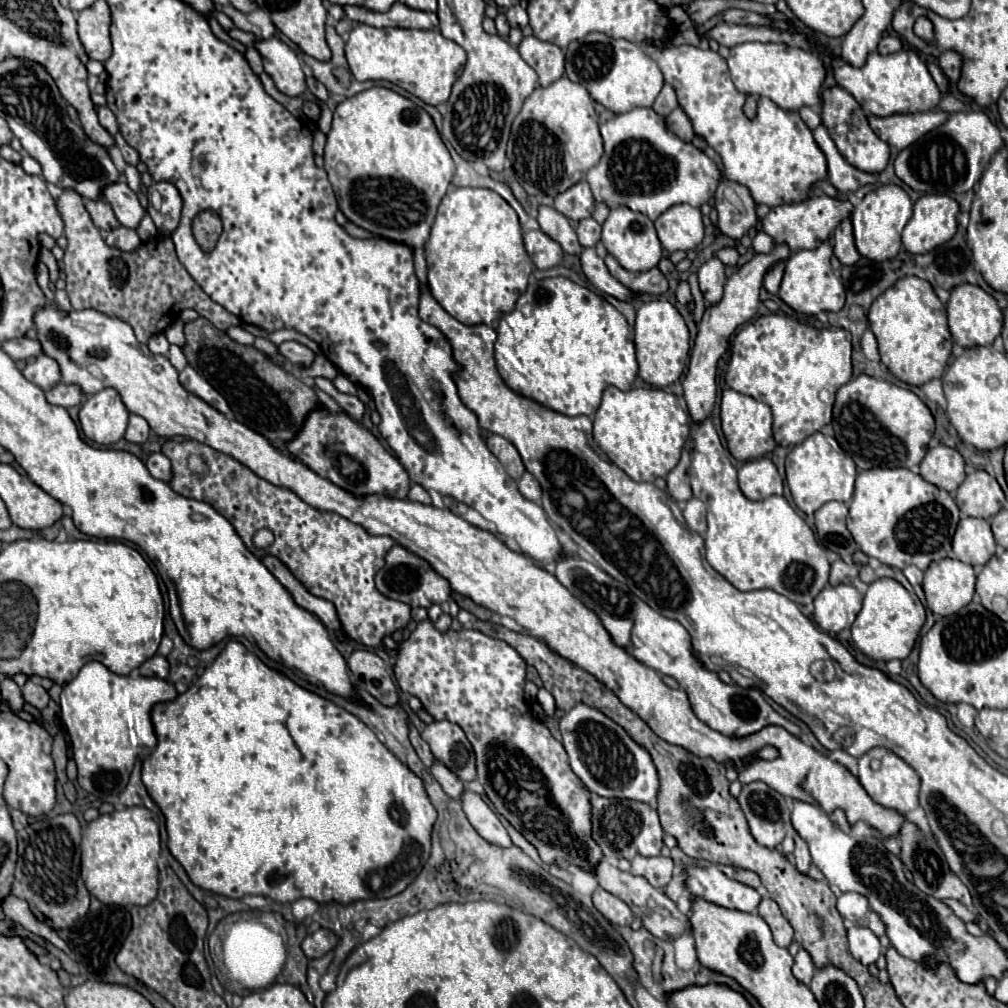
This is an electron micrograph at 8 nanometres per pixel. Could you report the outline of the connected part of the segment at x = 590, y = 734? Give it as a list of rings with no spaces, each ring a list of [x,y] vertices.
[[[577,704],[559,720],[559,730],[573,772],[591,792],[605,798],[629,798],[655,804],[659,778],[651,754],[639,746],[617,722],[607,718],[597,708]]]

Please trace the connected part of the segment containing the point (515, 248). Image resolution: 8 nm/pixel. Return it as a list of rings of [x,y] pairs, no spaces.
[[[451,188],[439,204],[431,238],[425,244],[427,276],[433,298],[463,324],[493,324],[513,310],[517,298],[527,288],[533,262],[523,246],[523,232],[517,212],[489,188]]]

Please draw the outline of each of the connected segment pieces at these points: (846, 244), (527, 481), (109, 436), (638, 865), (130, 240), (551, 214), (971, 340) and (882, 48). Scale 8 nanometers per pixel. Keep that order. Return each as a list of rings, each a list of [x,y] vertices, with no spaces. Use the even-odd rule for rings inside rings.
[[[845,218],[833,232],[833,248],[835,256],[841,260],[841,264],[855,264],[859,260],[859,252],[853,242],[853,226],[851,220]]]
[[[525,472],[525,474],[519,478],[517,486],[519,486],[519,492],[521,492],[527,500],[533,500],[533,502],[539,502],[539,500],[541,500],[541,486],[539,486],[539,482],[535,480],[533,474]]]
[[[105,388],[87,396],[79,410],[79,424],[83,434],[103,446],[115,444],[123,438],[127,418],[129,412],[113,388]]]
[[[635,856],[631,860],[631,872],[635,876],[643,876],[649,880],[651,886],[655,888],[663,888],[669,884],[671,876],[673,876],[673,860],[671,858],[663,858],[663,856]]]
[[[119,226],[119,228],[111,230],[111,232],[107,234],[105,242],[107,242],[109,246],[119,248],[119,250],[125,250],[125,252],[137,250],[137,246],[141,246],[141,238],[137,236],[137,232],[135,232],[135,230],[129,230],[129,228],[125,228],[125,226]]]
[[[539,206],[539,216],[537,216],[537,222],[541,226],[541,230],[553,238],[555,242],[561,244],[561,248],[567,252],[567,254],[579,254],[581,252],[581,244],[577,240],[577,234],[575,230],[569,226],[569,220],[557,212],[555,208],[551,206]]]
[[[961,284],[951,290],[951,298],[947,302],[947,318],[955,344],[963,348],[993,344],[993,340],[1001,334],[1003,326],[1003,312],[997,306],[997,300],[991,294],[987,294],[983,288],[973,284]]]
[[[883,36],[879,42],[879,52],[881,54],[889,54],[889,52],[897,52],[899,48],[903,48],[903,40],[897,36]]]

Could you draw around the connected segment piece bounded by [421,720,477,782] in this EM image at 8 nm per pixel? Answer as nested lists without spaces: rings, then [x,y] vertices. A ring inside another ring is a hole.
[[[449,720],[431,722],[421,732],[421,738],[425,738],[425,742],[429,744],[433,756],[441,764],[445,764],[457,778],[461,778],[463,782],[475,780],[475,754],[465,732],[457,724]]]

